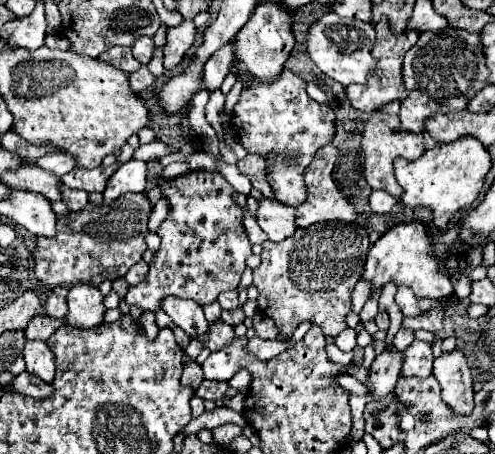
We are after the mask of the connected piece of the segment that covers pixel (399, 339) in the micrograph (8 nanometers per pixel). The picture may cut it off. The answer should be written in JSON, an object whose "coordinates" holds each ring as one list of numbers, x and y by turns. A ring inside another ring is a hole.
{"coordinates":[[400,329,400,331,396,333,396,337,394,337,394,347,396,347,398,351,404,351,404,347,410,345,412,341,414,341,412,331,410,331,410,329]]}

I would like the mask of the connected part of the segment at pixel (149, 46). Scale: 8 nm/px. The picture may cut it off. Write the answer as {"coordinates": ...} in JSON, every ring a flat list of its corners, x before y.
{"coordinates":[[142,37,142,39,136,39,134,45,132,45,132,55,134,59,138,59,142,65,148,65,150,59,152,59,152,53,154,53,154,43,150,37]]}

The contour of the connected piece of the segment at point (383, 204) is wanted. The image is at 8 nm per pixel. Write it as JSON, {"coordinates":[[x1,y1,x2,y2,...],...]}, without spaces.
{"coordinates":[[372,191,372,195,370,195,370,209,374,213,386,213,396,203,398,203,398,199,392,197,392,195,388,195,386,191]]}

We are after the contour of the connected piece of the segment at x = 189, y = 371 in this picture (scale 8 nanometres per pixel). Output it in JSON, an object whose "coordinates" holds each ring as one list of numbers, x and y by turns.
{"coordinates":[[188,361,186,365,184,365,184,373,182,373,182,383,184,385,188,385,188,387,192,387,194,391,200,387,200,383,202,383,202,367,196,363,196,361]]}

